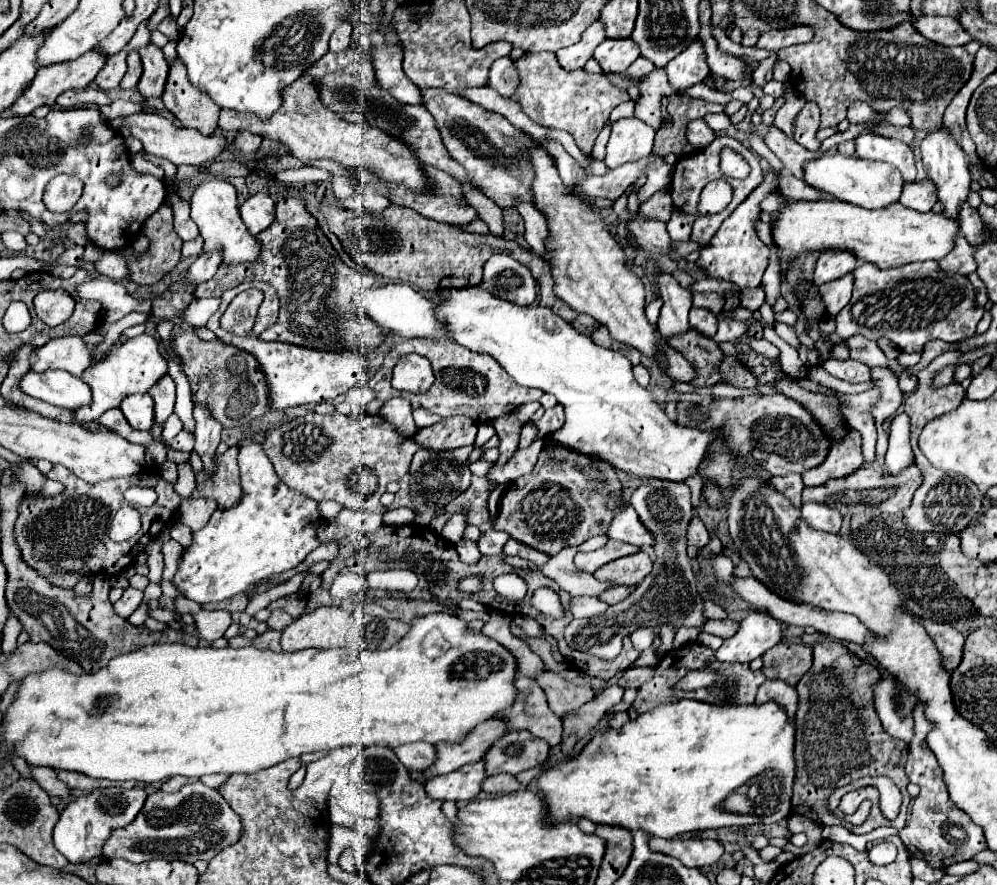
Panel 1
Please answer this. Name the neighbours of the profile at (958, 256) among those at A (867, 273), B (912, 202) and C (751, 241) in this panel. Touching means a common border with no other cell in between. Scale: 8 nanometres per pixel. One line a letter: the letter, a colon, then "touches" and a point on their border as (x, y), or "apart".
A: touches (949, 272)
B: apart
C: apart

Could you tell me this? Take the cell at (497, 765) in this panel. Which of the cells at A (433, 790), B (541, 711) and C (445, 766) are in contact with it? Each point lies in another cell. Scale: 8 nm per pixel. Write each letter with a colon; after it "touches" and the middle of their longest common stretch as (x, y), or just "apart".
A: touches (484, 767)
B: touches (534, 736)
C: touches (492, 743)

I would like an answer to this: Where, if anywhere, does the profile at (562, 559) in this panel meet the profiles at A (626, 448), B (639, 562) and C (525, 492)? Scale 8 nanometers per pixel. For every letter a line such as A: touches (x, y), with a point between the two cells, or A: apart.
A: apart
B: touches (599, 580)
C: touches (563, 548)

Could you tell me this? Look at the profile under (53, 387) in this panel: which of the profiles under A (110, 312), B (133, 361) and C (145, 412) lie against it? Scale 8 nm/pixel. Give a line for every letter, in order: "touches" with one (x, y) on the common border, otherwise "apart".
A: apart
B: touches (90, 397)
C: apart

